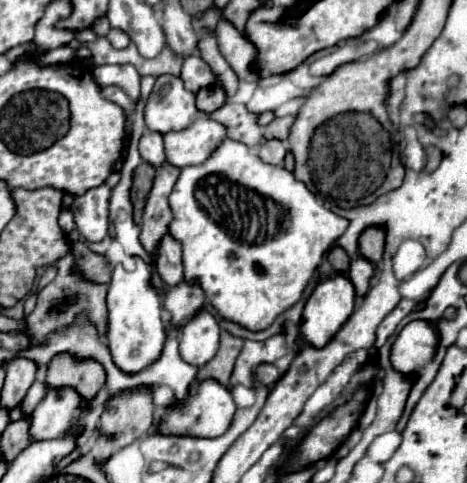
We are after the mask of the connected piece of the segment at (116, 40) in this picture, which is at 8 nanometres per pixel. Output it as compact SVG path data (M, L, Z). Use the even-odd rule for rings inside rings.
M110 28L110 32L108 32L106 38L110 40L110 44L112 44L114 48L126 48L128 42L130 42L128 34L124 34L124 30L116 30L116 28Z

